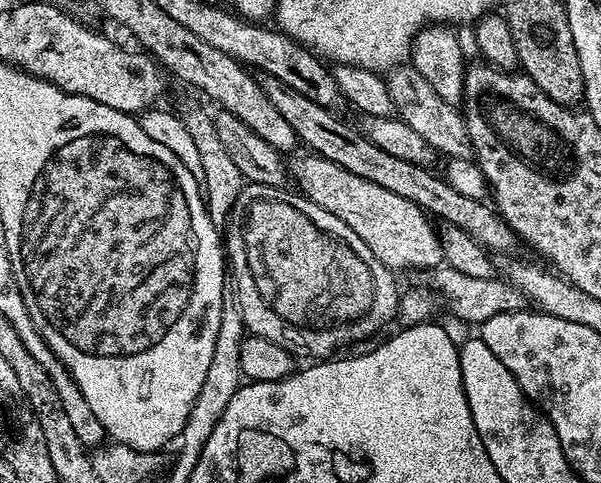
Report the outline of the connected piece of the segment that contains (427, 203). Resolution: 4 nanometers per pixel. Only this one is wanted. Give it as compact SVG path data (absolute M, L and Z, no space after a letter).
M262 74L259 82L263 93L267 93L267 101L279 109L279 113L291 125L298 140L305 143L314 155L321 155L327 161L335 161L347 173L355 173L355 177L363 177L367 181L375 181L375 185L383 185L383 189L391 189L391 193L399 193L399 197L407 197L415 205L422 207L426 215L434 220L459 225L463 233L470 235L489 253L505 255L519 247L519 240L511 225L488 202L481 202L472 197L463 197L440 174L437 175L429 167L411 165L411 161L402 161L399 157L391 157L391 153L383 153L379 145L375 145L360 130L357 131L349 123L344 123L336 114L336 110L311 101L311 97L303 97L303 93L291 89L291 85L283 85L279 77Z

